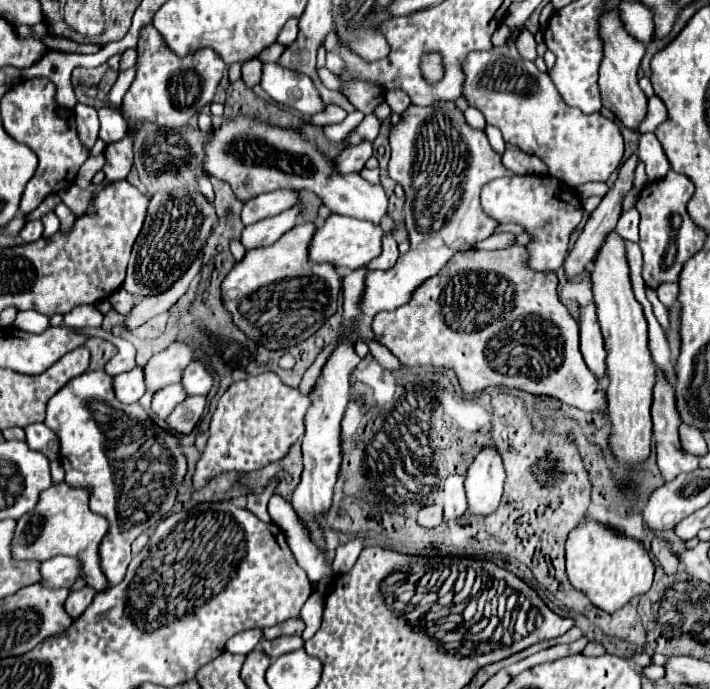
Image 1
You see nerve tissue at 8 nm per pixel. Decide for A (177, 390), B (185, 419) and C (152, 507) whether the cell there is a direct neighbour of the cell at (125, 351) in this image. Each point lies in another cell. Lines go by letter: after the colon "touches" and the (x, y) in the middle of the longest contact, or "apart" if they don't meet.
A: apart
B: apart
C: touches (108, 373)

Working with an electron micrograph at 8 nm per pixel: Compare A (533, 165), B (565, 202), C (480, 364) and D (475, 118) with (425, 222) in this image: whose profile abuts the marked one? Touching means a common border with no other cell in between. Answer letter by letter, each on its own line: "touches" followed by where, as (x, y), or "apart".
A: touches (505, 165)
B: touches (480, 196)
C: touches (422, 283)
D: touches (470, 125)

